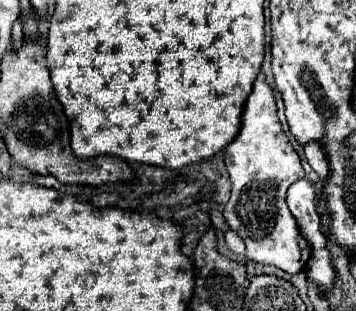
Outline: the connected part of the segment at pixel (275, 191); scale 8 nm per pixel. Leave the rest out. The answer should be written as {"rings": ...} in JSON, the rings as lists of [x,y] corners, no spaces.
{"rings":[[[262,72],[246,100],[242,128],[224,152],[224,162],[232,180],[232,196],[224,206],[224,218],[230,230],[244,238],[246,258],[284,268],[286,272],[302,270],[310,258],[310,244],[302,238],[296,218],[288,210],[286,192],[296,180],[304,178],[304,170],[296,150],[280,126],[274,94]]]}

